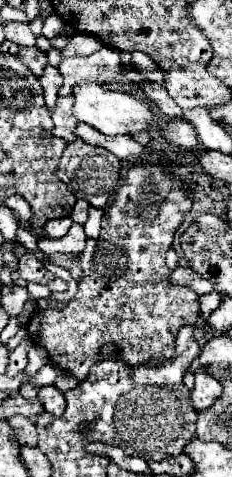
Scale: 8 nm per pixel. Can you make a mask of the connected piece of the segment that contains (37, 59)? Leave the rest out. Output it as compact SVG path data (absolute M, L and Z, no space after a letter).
M19 45L17 57L23 61L25 67L29 67L29 71L31 71L35 77L41 77L43 69L45 69L45 65L47 65L47 53L39 51L37 47L23 47L23 45Z

